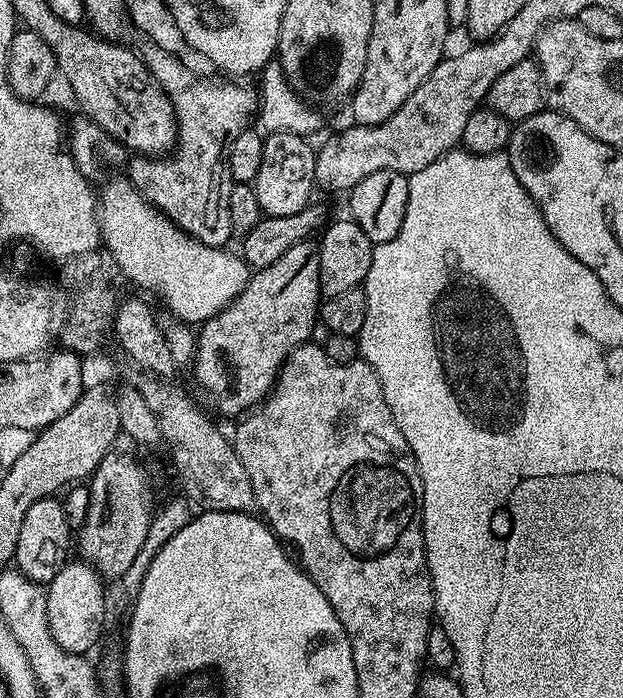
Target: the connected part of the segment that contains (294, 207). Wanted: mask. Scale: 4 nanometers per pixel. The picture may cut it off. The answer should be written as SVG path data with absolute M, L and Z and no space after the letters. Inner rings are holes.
M270 132L264 136L262 166L258 166L258 174L254 181L258 206L264 216L298 214L298 210L305 208L313 199L317 149L311 148L308 143L305 137L293 132Z

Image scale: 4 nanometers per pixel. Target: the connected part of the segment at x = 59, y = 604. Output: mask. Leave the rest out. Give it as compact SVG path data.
M83 562L65 563L46 586L46 618L52 637L64 650L83 656L100 640L104 628L104 584L96 569Z

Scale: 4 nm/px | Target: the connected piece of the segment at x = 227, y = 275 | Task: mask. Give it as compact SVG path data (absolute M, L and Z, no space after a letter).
M112 178L107 183L98 192L102 244L131 283L133 280L138 287L161 296L172 311L169 313L189 326L203 326L242 294L250 279L243 255L235 256L227 247L215 248L183 232L169 216L152 206L131 180Z

